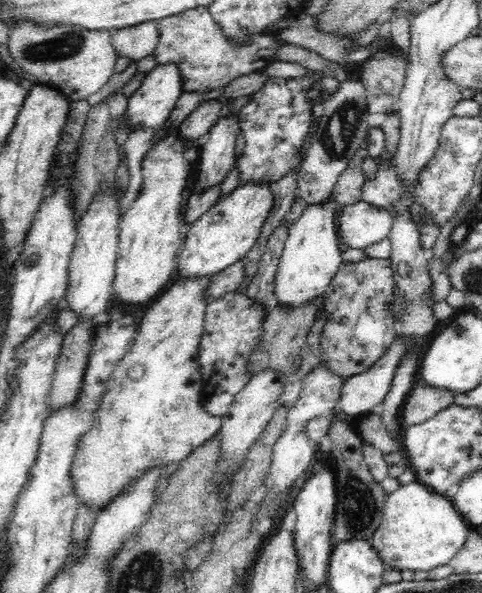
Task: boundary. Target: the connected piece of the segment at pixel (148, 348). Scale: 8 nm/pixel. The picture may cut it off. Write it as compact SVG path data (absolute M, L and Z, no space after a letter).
M210 276L174 278L148 305L130 350L116 365L106 384L109 389L94 411L92 427L77 442L70 482L78 496L78 503L94 508L94 516L150 467L181 463L196 447L219 433L221 416L211 416L202 408L202 368L198 360L205 311L209 304L204 291L208 289L206 285L210 285L210 279Z

